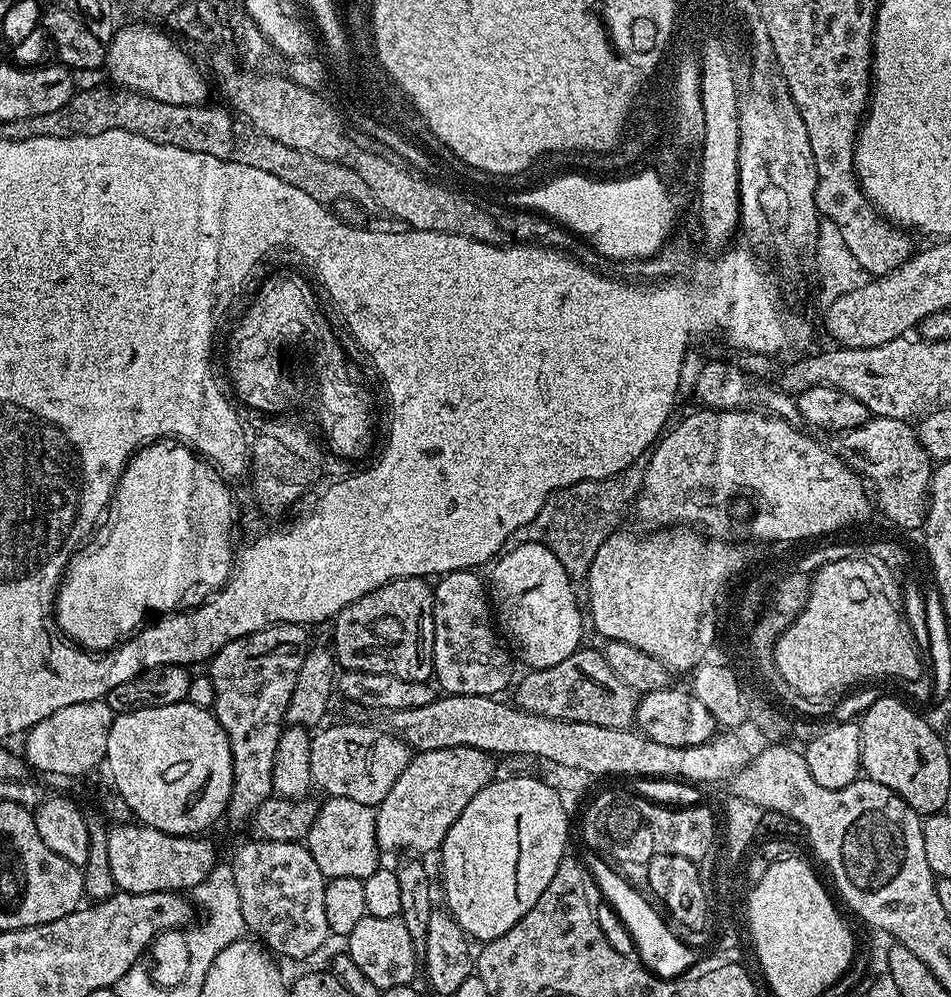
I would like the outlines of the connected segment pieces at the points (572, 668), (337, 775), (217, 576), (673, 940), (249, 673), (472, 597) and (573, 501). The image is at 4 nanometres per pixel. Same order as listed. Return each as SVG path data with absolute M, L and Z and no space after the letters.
M581 647L558 666L525 671L516 688L514 703L524 712L570 722L590 722L594 726L631 729L636 722L638 694L606 662L603 651Z
M330 724L321 727L312 736L310 774L313 785L317 789L320 787L328 796L379 806L386 794L390 794L390 786L394 786L402 770L406 770L410 759L408 745L384 726L375 728L372 724Z
M161 438L153 440L152 443L144 445L139 452L136 452L130 459L128 465L120 475L119 482L116 483L116 491L112 494L112 502L106 512L106 519L93 531L92 535L76 549L76 553L68 560L68 567L64 569L64 575L61 579L59 589L56 594L56 603L54 611L56 613L56 625L61 632L73 644L94 653L107 652L116 647L117 644L123 644L130 636L136 635L141 628L145 627L153 618L167 616L174 612L183 612L199 608L205 600L216 595L221 588L228 582L232 575L234 561L238 553L243 549L246 540L244 531L248 524L240 520L240 508L236 505L236 500L232 497L238 496L242 492L240 483L231 488L223 472L217 470L209 461L201 458L187 443L181 442L176 438Z
M585 851L581 855L581 860L590 870L604 900L617 912L621 922L625 924L625 928L630 933L643 964L652 973L664 979L672 979L680 976L695 963L696 954L693 950L672 932L661 911L658 908L656 910L634 887L630 886L631 881L629 879L620 875L616 869L610 867L595 852Z
M271 624L222 646L206 664L206 674L214 684L215 712L226 738L230 738L232 755L232 789L228 799L227 819L240 824L251 821L262 802L273 799L272 779L274 778L274 750L278 750L278 738L286 724L286 706L290 706L290 694L294 694L294 682L298 682L298 670L306 662L310 647L309 629L303 624Z
M476 570L446 572L434 584L432 665L435 681L447 695L498 696L507 688L512 678L511 651L502 643L494 627L490 592L486 587L485 577L483 580L480 574Z
M630 466L605 480L579 480L565 488L555 488L546 498L542 510L538 510L526 526L518 526L514 534L500 544L500 552L518 550L518 546L523 544L541 544L558 558L558 562L562 562L569 576L587 577L594 554L598 554L598 546L606 542L610 533L617 531L620 515L633 507L643 485L643 467Z

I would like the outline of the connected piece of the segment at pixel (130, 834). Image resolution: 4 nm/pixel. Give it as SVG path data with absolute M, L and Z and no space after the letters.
M120 822L115 826L108 828L107 853L110 854L110 869L114 876L114 882L117 889L121 892L129 892L130 894L154 894L155 892L179 892L183 893L185 890L191 890L200 885L205 878L210 874L210 870L216 867L218 857L216 857L216 848L210 841L204 840L208 838L201 838L199 835L194 836L175 836L174 834L166 834L162 830L154 830L148 824L141 824L139 822Z

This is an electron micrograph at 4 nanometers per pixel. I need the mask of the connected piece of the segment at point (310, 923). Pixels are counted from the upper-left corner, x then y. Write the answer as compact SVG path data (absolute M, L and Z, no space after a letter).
M251 839L238 845L236 853L230 857L234 886L238 886L238 898L242 902L245 929L277 957L289 956L292 960L307 961L308 956L330 940L326 922L326 878L322 870L318 870L318 862L314 862L310 850L303 843L294 840Z

